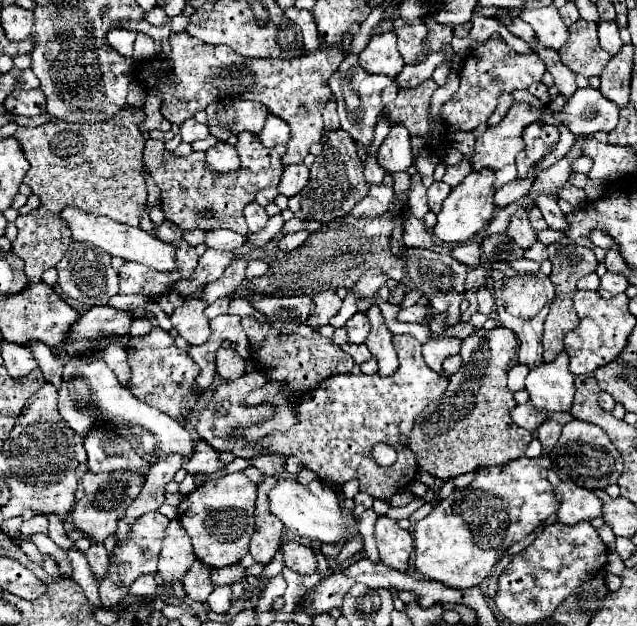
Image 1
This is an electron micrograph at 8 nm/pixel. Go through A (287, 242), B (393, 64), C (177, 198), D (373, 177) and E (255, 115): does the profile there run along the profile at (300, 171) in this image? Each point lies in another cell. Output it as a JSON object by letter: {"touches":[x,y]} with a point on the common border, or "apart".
{"A":"apart","B":"apart","C":{"touches":[280,177]},"D":"apart","E":"apart"}

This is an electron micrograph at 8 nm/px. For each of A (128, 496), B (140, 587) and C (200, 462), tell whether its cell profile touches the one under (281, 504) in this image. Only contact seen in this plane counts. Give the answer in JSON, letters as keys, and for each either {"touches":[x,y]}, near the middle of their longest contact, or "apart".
{"A":"apart","B":"apart","C":"apart"}

